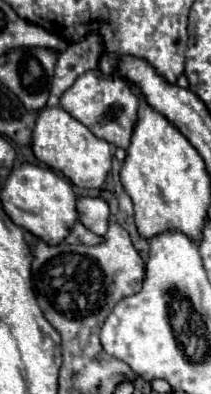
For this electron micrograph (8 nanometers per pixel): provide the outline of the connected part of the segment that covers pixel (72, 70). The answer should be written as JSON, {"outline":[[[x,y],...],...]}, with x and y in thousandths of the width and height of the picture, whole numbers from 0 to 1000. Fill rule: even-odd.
{"outline":[[[417,89],[408,104],[332,109],[313,129],[275,145],[256,206],[227,246],[227,272],[265,272],[284,256],[284,241],[351,211],[351,201],[427,175],[464,170],[464,150],[483,140],[483,99],[474,89]]]}

